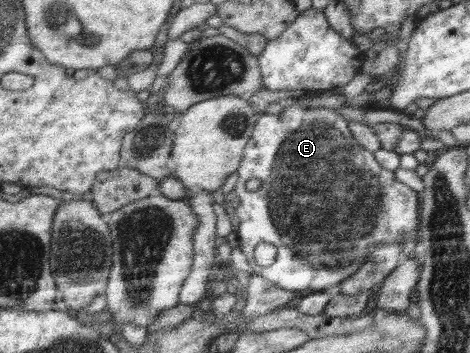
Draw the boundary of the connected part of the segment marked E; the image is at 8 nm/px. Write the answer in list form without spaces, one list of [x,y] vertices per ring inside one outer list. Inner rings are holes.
[[[324,90],[308,91],[304,96],[296,99],[290,99],[283,103],[281,108],[282,113],[279,115],[268,114],[266,111],[256,123],[256,130],[249,139],[249,145],[245,147],[245,157],[242,158],[241,166],[238,168],[238,180],[233,189],[233,197],[235,204],[231,208],[232,216],[235,220],[235,231],[239,241],[239,248],[246,255],[248,265],[252,267],[253,273],[261,275],[282,289],[288,291],[299,291],[308,289],[308,291],[322,292],[331,291],[345,281],[355,272],[360,269],[360,266],[365,262],[366,255],[373,251],[373,248],[382,243],[393,243],[399,241],[401,243],[401,251],[403,253],[414,253],[416,247],[416,231],[418,231],[418,195],[416,191],[412,191],[410,187],[400,183],[396,179],[393,171],[383,168],[376,160],[376,156],[369,149],[362,147],[358,141],[354,140],[353,133],[348,131],[348,121],[341,115],[337,114],[335,109],[330,107],[314,107],[314,105],[304,105],[302,99],[316,99],[313,96],[314,92],[323,92]],[[250,179],[260,179],[261,185],[256,191],[246,190],[246,183]],[[258,243],[271,243],[276,248],[276,259],[272,265],[260,267],[254,261],[254,248]]]

